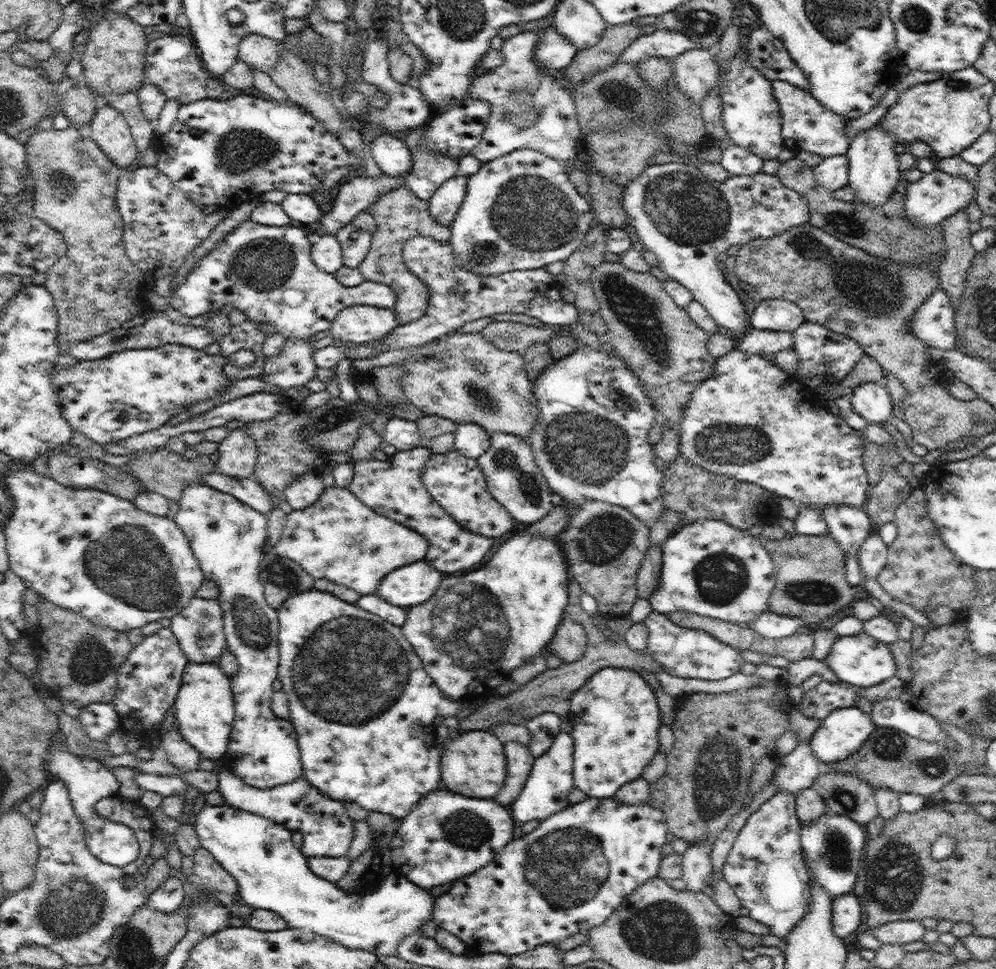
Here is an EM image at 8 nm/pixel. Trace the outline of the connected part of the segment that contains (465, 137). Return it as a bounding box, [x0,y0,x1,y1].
[423,97,491,161]

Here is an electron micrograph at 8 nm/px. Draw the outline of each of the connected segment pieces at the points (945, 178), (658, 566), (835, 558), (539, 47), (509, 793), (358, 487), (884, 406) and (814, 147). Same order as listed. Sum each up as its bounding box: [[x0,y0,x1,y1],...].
[[905,168,977,226],[637,543,663,598],[762,532,856,628],[535,26,577,73],[494,740,535,808],[349,445,494,570],[851,382,894,423],[771,81,851,158]]

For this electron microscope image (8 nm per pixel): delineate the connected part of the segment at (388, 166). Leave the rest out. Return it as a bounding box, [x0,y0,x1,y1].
[370,132,413,175]

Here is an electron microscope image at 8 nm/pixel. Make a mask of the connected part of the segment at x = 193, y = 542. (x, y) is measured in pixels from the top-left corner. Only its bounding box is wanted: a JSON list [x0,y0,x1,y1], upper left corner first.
[173,484,304,789]

